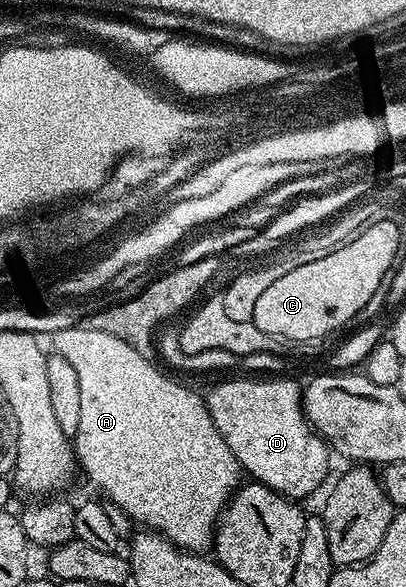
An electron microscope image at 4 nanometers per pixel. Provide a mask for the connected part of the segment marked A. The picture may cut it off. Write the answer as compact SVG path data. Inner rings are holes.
M87 325L63 329L51 336L52 350L67 357L79 376L79 429L75 454L80 470L102 491L104 498L119 505L134 524L156 531L184 551L205 553L213 547L213 533L221 512L233 498L243 472L231 445L215 429L211 413L199 394L156 371L131 345L111 333L99 333Z

